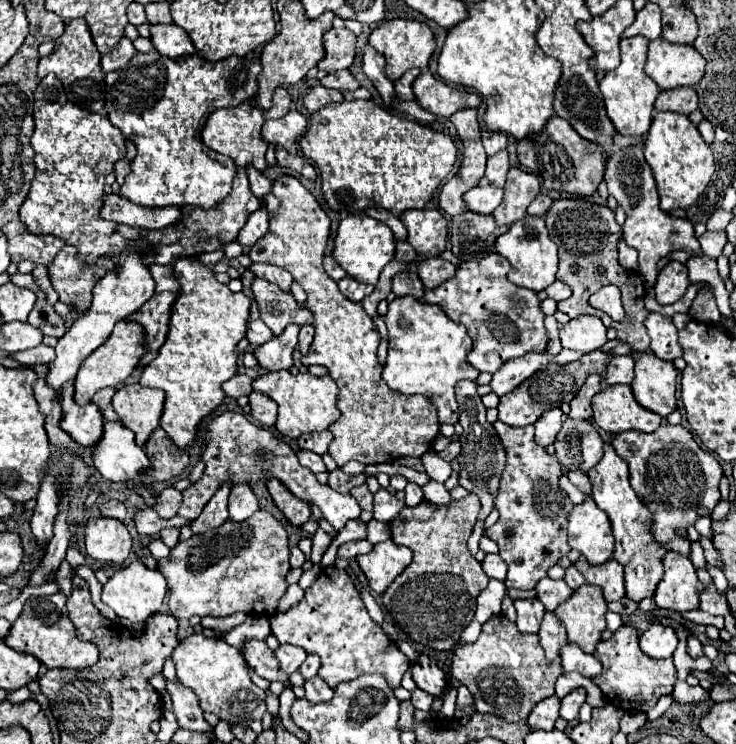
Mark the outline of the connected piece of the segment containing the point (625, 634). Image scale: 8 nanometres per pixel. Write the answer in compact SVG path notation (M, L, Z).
M620 626L610 640L602 640L596 648L594 656L602 664L600 676L592 678L592 682L602 690L606 700L622 710L638 710L646 712L656 706L660 696L672 694L676 684L676 668L672 658L668 660L654 660L646 656L638 646L638 634L630 626Z

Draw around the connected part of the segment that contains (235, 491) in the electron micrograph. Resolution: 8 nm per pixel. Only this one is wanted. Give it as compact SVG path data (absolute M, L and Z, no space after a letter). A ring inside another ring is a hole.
M234 484L228 500L230 520L246 520L258 510L258 500L248 484Z

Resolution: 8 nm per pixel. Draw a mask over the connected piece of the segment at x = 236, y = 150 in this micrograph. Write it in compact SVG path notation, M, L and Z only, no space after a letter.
M276 88L274 92L274 98L272 98L272 108L270 110L264 110L262 108L256 108L252 106L250 102L244 102L240 106L234 106L234 108L220 108L220 110L214 110L206 124L204 124L204 136L202 136L202 142L214 150L214 152L220 152L228 158L232 158L232 162L238 166L238 168L256 168L258 172L264 172L266 170L266 160L264 160L264 154L266 154L266 148L268 144L262 140L260 136L260 128L264 124L264 120L270 120L270 118L282 118L288 110L290 110L290 94L286 92L286 88Z

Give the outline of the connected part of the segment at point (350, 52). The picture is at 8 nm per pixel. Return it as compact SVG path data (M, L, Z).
M334 20L334 26L324 34L324 60L318 62L318 70L336 72L350 68L356 54L356 36L344 28L342 20Z

